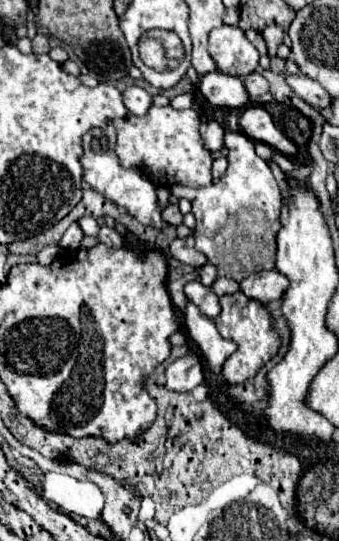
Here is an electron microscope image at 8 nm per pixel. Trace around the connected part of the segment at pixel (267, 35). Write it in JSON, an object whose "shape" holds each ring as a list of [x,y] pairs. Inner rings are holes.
{"shape":[[[269,25],[265,31],[263,31],[263,39],[267,43],[267,55],[273,59],[275,53],[277,53],[277,45],[283,41],[283,29],[277,27],[277,25]]]}

